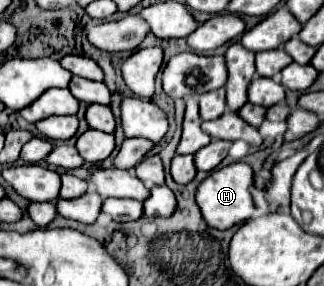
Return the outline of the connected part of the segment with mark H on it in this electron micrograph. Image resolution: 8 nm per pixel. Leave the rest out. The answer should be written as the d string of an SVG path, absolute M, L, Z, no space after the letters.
M236 162L236 164L210 172L210 176L196 190L196 202L208 226L218 228L218 230L228 230L252 218L254 214L254 200L250 194L252 184L254 184L254 170L244 162Z

